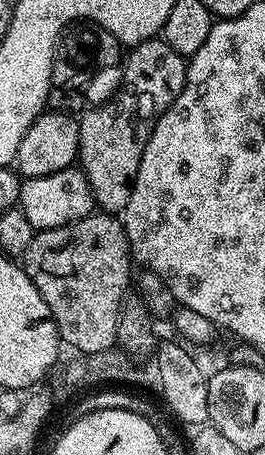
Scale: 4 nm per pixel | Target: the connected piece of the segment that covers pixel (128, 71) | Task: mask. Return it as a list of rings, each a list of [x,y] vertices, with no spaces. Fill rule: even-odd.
[[[161,37],[133,44],[125,56],[122,84],[114,99],[103,107],[91,106],[78,119],[80,170],[88,177],[95,204],[103,212],[125,212],[144,145],[148,145],[148,137],[152,137],[158,118],[169,109],[172,101],[176,101],[180,89],[184,89],[186,64],[183,55],[176,53]]]

